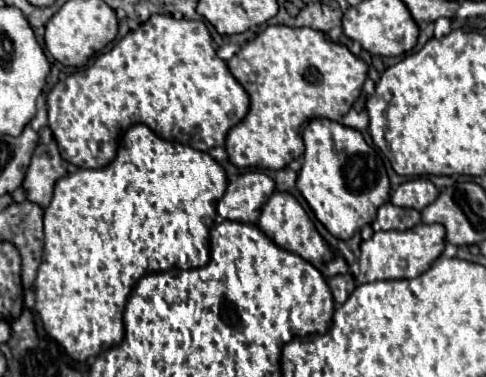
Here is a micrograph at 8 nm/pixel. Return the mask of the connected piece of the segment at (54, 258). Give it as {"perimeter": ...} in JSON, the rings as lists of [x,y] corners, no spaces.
{"perimeter":[[[133,125],[123,139],[123,145],[119,147],[119,153],[115,157],[115,161],[103,169],[79,169],[77,173],[69,173],[63,179],[57,181],[55,185],[55,195],[49,203],[49,207],[45,209],[45,249],[43,249],[43,261],[37,273],[37,279],[33,283],[31,289],[25,291],[25,307],[31,311],[37,311],[43,327],[47,331],[49,337],[53,337],[69,357],[73,357],[75,361],[85,361],[89,357],[99,355],[105,349],[111,349],[115,345],[119,345],[123,341],[125,335],[125,325],[123,325],[123,311],[125,311],[125,303],[135,287],[135,283],[147,275],[147,273],[159,273],[159,271],[171,271],[171,269],[195,269],[195,267],[203,267],[209,261],[209,229],[215,221],[217,215],[217,203],[221,199],[221,195],[225,193],[227,187],[227,177],[223,167],[209,155],[203,151],[195,151],[187,145],[181,143],[169,143],[159,139],[149,127],[145,125]]]}

